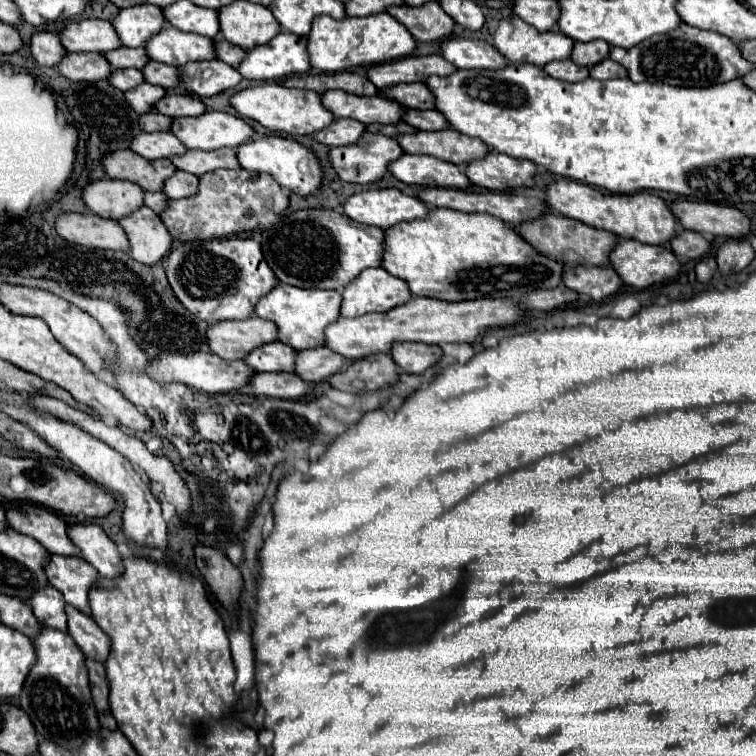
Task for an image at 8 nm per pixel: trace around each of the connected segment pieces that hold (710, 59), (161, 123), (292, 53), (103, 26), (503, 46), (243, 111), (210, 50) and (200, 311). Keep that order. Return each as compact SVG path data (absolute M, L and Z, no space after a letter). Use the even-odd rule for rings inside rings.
M682 24L666 34L656 34L630 50L610 48L610 60L622 64L628 70L632 82L666 82L672 86L712 86L714 82L728 82L750 72L754 64L742 58L738 46L716 32L692 28Z
M156 110L140 114L140 126L144 132L158 132L158 130L170 130L170 118L166 118L164 114L158 114Z
M290 32L276 34L268 44L246 50L246 58L238 66L242 78L248 80L280 80L310 70L306 38L294 38Z
M98 18L70 20L58 36L68 52L108 52L120 46L114 26Z
M518 16L512 18L504 18L498 24L498 30L492 34L494 38L494 46L496 50L510 62L510 64L534 64L534 66L544 66L552 60L566 60L570 58L574 40L566 38L562 32L558 30L550 30L550 32L538 32L534 26L526 24L524 20L520 20Z
M260 84L250 86L236 92L230 98L230 104L242 118L250 118L272 132L286 132L286 134L312 134L326 128L334 116L322 106L320 96L312 90L298 90L298 88L284 88L280 84Z
M166 26L158 36L146 42L146 54L150 60L182 66L186 62L214 58L214 40Z
M218 238L218 240L194 240L194 242L184 242L176 248L170 250L164 270L170 282L170 288L174 290L174 296L190 310L194 316L200 320L212 324L220 320L244 320L254 316L254 306L260 296L270 292L278 280L268 268L260 244L252 238Z

